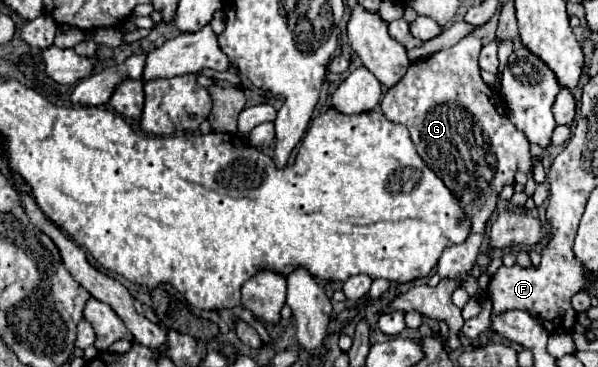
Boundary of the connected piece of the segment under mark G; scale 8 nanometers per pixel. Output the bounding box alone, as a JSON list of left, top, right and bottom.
[380,36,546,302]

